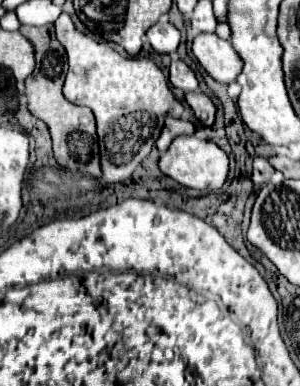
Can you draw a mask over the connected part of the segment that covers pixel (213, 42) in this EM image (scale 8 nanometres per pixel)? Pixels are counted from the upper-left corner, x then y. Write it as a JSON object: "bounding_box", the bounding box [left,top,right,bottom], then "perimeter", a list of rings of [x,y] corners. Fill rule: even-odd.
{"bounding_box":[193,35,243,85],"perimeter":[[[197,35],[193,39],[193,55],[199,65],[219,83],[229,85],[239,77],[239,69],[243,67],[241,57],[231,49],[229,41],[219,39],[217,35]]]}

